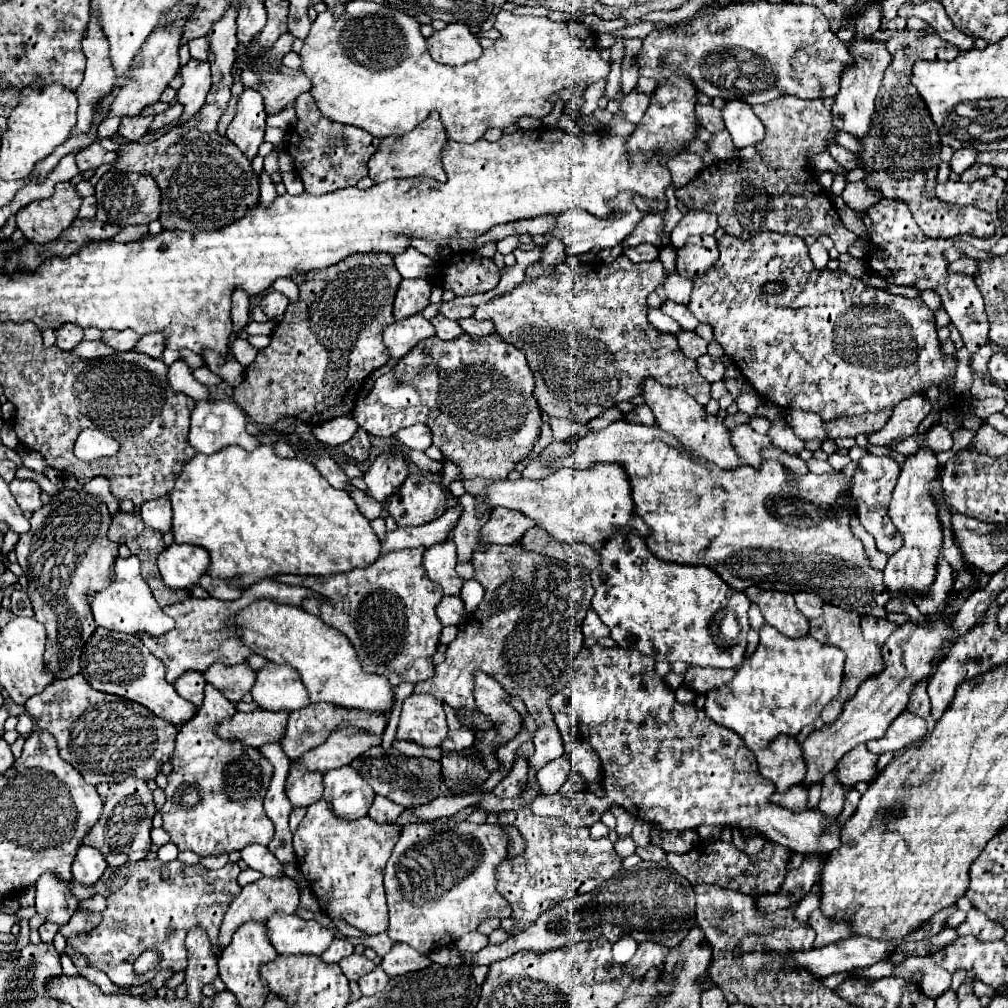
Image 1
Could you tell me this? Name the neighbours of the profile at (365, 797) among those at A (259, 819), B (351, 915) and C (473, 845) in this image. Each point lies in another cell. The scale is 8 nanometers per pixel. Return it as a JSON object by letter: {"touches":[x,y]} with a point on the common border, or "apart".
{"A":"apart","B":{"touches":[340,817]},"C":"apart"}

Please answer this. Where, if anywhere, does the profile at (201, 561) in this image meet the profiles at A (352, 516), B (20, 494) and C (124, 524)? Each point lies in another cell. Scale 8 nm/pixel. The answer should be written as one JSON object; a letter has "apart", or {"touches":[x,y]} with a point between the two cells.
{"A":{"touches":[200,547]},"B":"apart","C":{"touches":[162,578]}}

